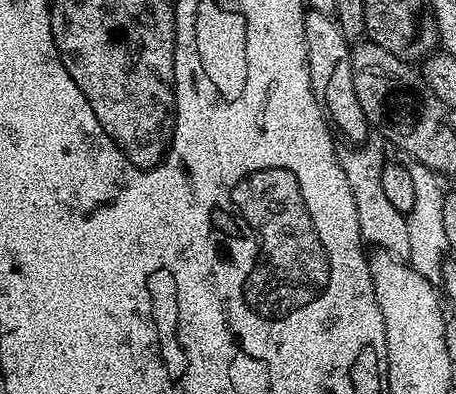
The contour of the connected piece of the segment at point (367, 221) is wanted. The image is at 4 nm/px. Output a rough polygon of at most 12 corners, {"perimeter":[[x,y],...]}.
{"perimeter":[[385,138],[337,157],[355,198],[362,240],[409,257],[406,214],[384,194]]}

